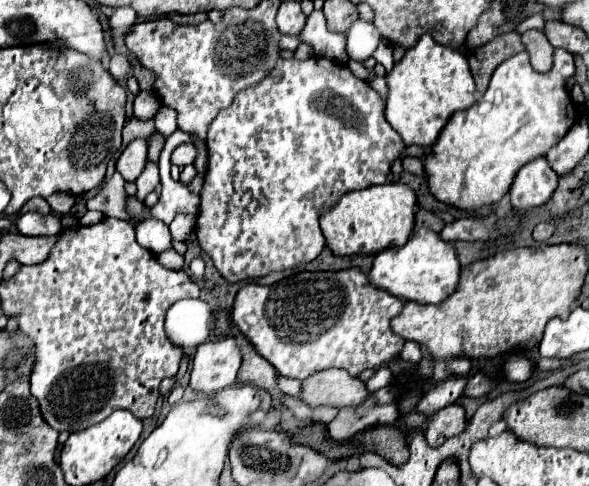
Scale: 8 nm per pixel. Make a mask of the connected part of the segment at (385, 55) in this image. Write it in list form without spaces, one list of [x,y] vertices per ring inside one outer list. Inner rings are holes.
[[[382,39],[373,57],[386,68],[386,73],[392,70],[394,66],[393,47],[389,42]]]

